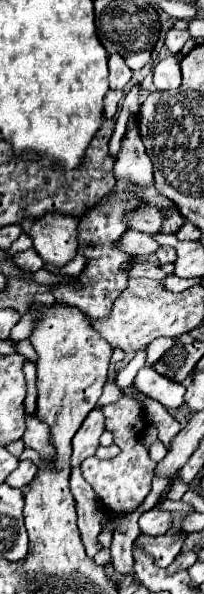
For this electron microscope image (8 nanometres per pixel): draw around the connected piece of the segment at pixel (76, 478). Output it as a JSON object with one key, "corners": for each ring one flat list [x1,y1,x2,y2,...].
{"corners":[[71,469,71,493,77,503,77,525,87,555,96,555,101,549,97,536,102,530,103,507,97,501,97,493,83,479,81,469]]}

